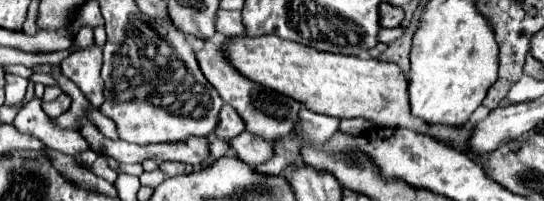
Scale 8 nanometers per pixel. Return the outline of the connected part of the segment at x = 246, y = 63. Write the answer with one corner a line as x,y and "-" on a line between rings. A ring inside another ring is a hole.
266,34
266,36
236,36
236,38
226,38
224,40
224,54
230,60
230,64
248,80
266,86
278,94
290,96
294,100
298,100
300,104
304,104
308,110
318,112
318,114
326,114
326,116
334,116
334,118
368,118
380,126
392,126
392,128
412,128
424,134
430,134
442,142
448,140
456,140
460,144
462,150
466,150
466,138
470,136
470,132
464,130
446,130
446,126
438,126
438,130
430,130
428,126
424,126
422,120
414,118
410,114
410,104
408,104
408,94
406,94
406,76
402,74
402,70
396,64
386,64
386,62
378,62
374,58
350,58
344,54
330,54
330,52
320,52
314,50
310,46
292,42
292,40
284,40
278,38
274,34

